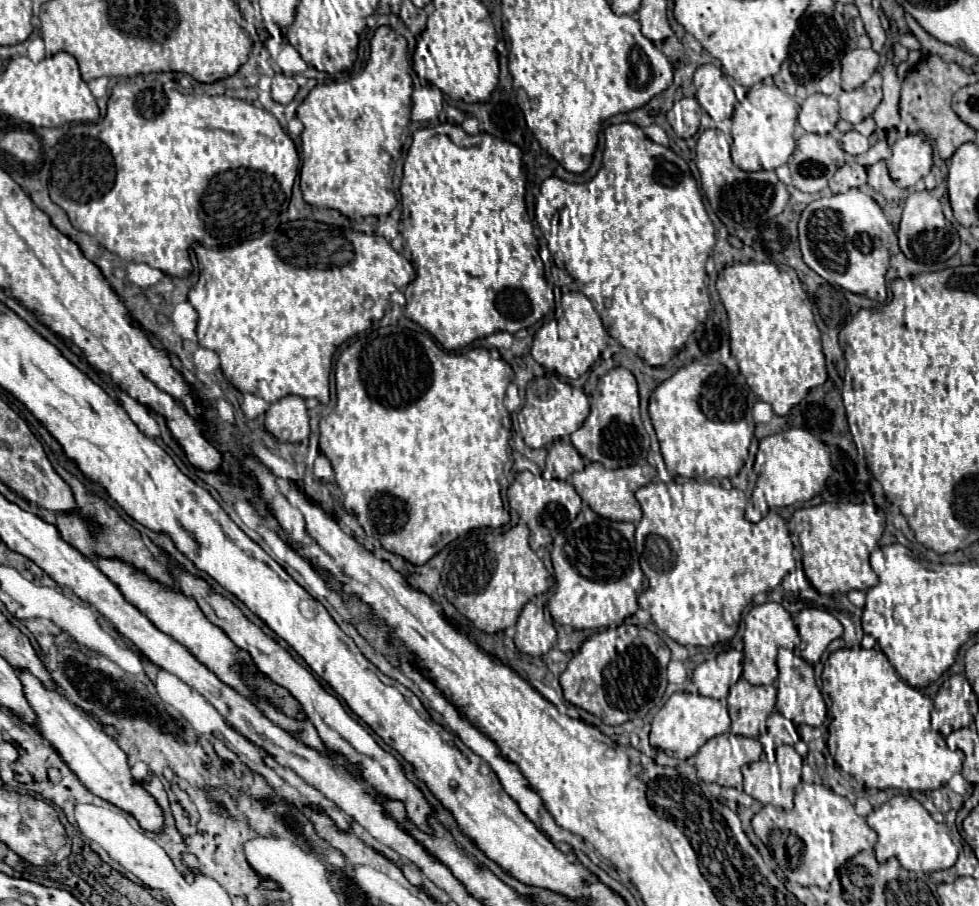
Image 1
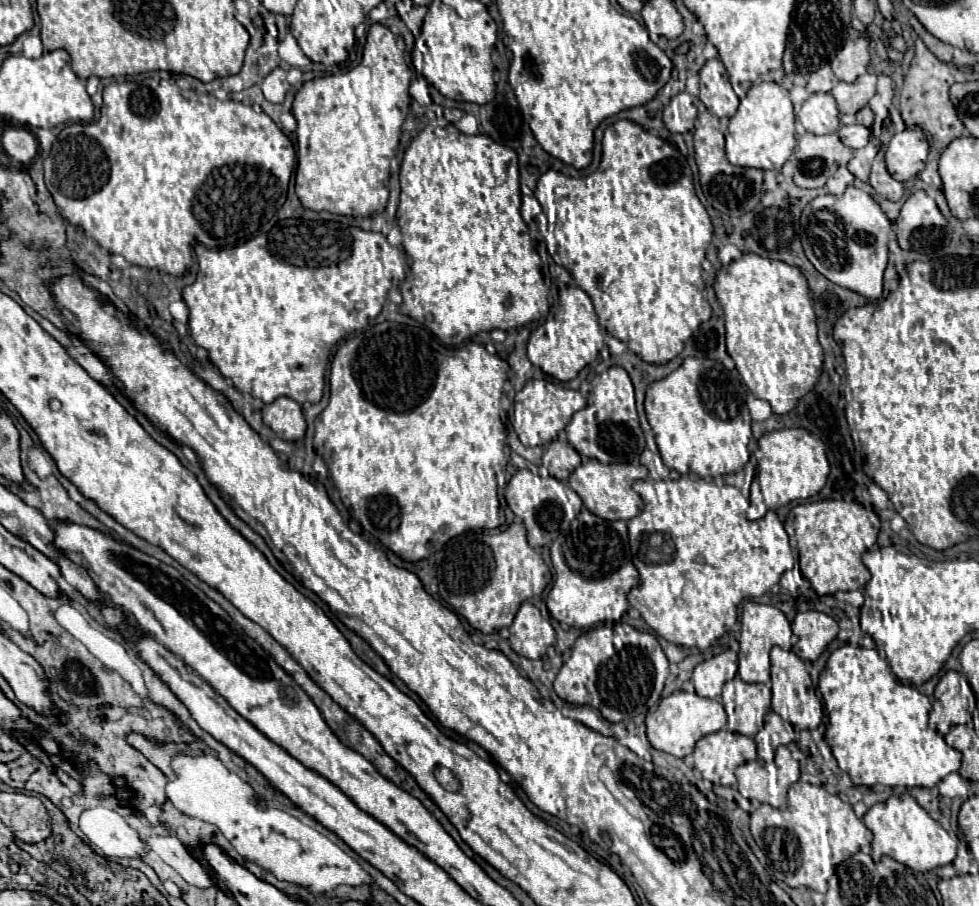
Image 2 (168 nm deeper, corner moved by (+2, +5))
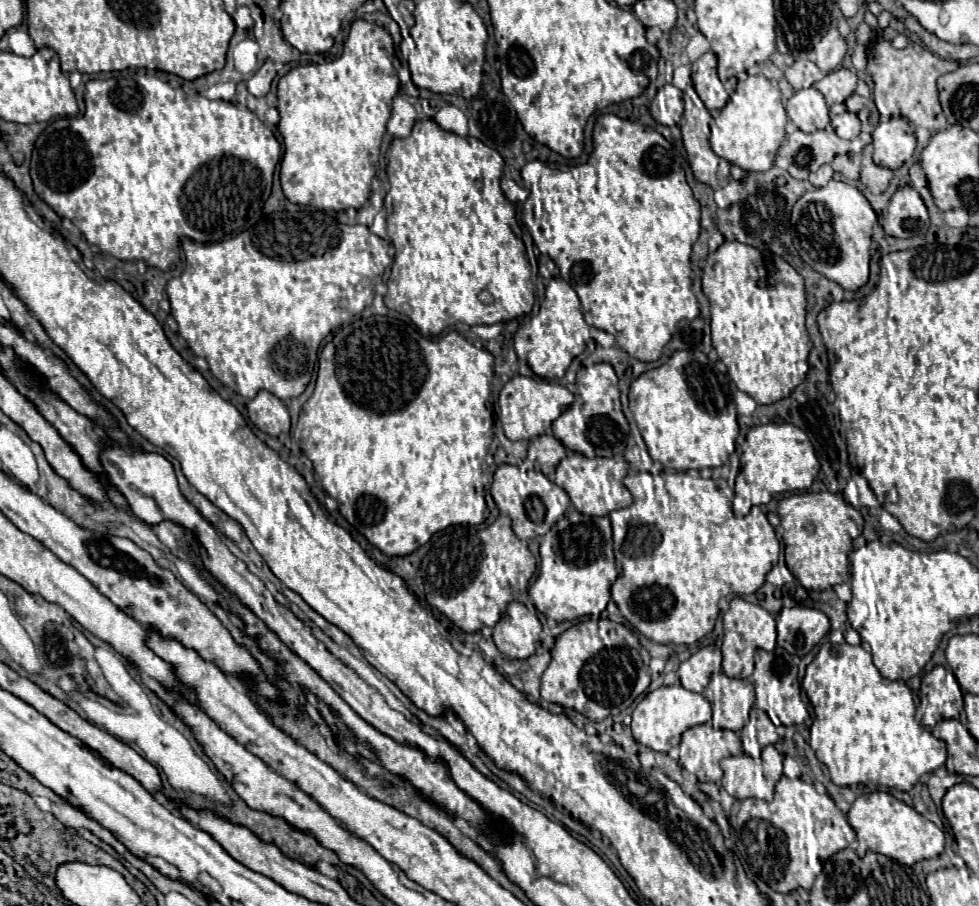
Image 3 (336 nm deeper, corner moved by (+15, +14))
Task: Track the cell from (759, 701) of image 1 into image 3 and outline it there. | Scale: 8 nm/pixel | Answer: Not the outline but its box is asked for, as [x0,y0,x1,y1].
[712,675,754,731]

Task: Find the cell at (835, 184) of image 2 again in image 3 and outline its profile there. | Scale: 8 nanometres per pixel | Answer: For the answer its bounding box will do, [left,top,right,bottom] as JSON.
[810,165,834,187]

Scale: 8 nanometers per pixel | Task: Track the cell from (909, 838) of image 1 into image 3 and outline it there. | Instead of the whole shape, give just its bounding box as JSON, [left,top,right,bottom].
[848,791,944,865]

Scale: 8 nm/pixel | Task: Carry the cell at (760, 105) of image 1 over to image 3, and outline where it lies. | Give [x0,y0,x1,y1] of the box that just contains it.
[710,56,800,173]

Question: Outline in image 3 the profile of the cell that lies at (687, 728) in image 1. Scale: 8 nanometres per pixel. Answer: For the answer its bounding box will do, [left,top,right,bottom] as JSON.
[630,685,712,753]

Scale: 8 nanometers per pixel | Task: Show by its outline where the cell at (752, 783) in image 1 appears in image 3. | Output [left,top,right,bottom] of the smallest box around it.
[720,755,774,801]

